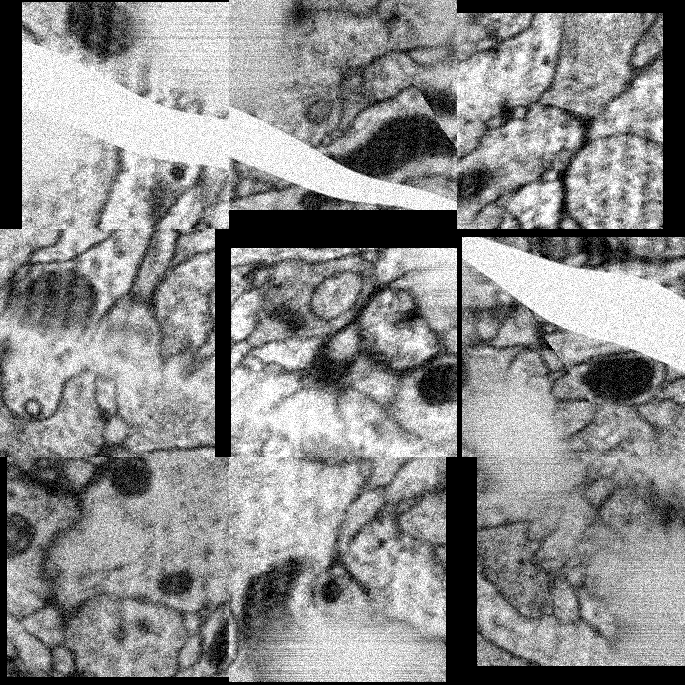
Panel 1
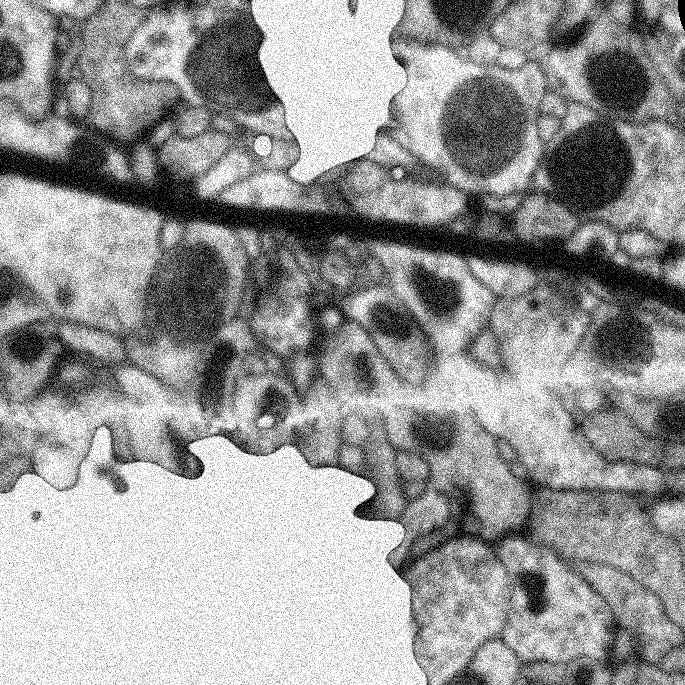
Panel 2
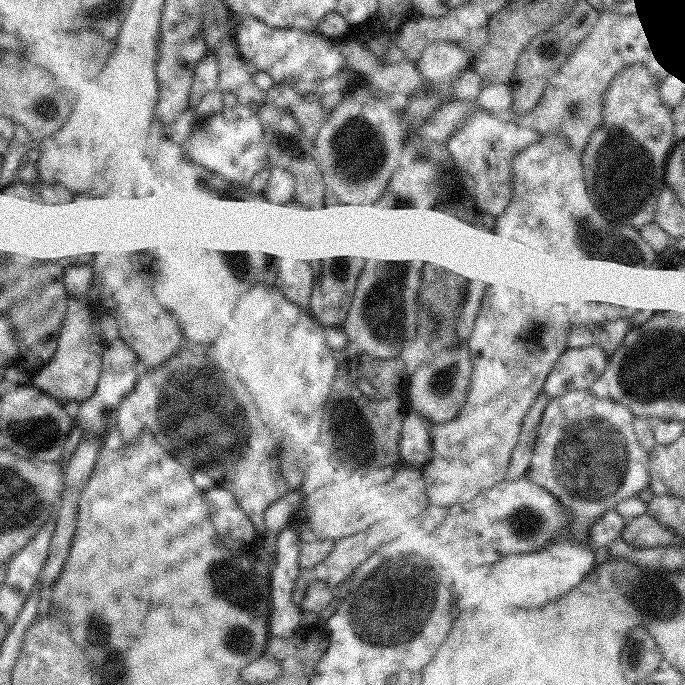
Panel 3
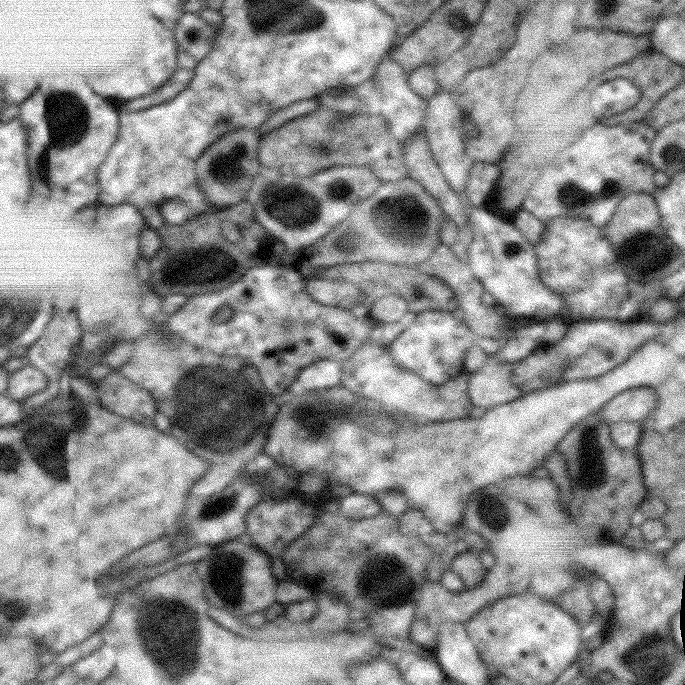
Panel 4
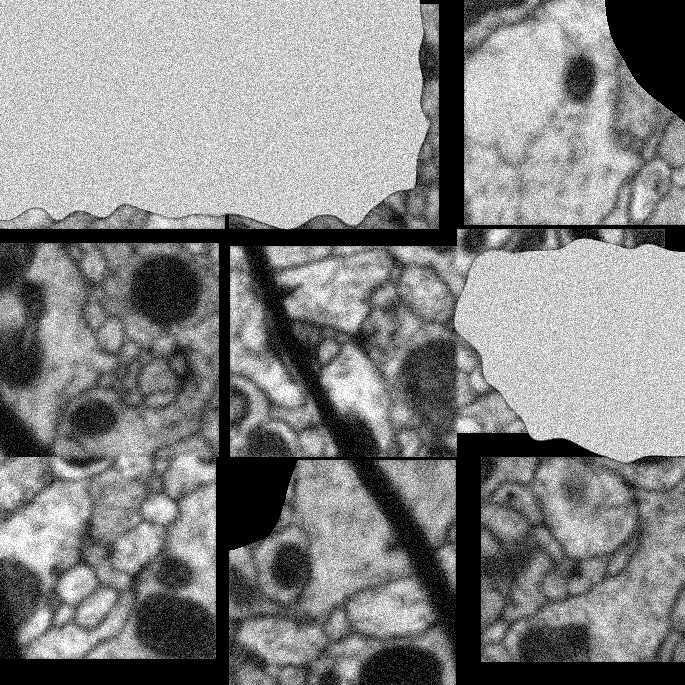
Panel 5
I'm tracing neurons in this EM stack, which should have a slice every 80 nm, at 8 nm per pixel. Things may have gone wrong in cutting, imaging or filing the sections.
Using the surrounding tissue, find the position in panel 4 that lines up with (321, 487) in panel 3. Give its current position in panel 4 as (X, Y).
(137, 302)

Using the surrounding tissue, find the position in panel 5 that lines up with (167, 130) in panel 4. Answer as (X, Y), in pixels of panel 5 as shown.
(673, 535)

